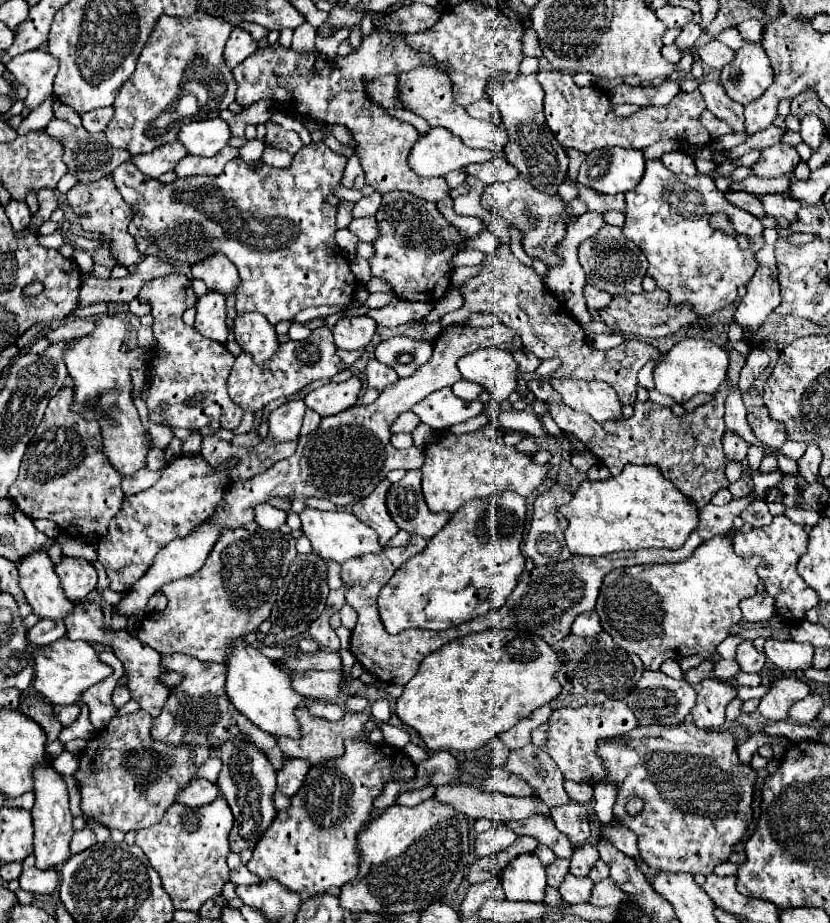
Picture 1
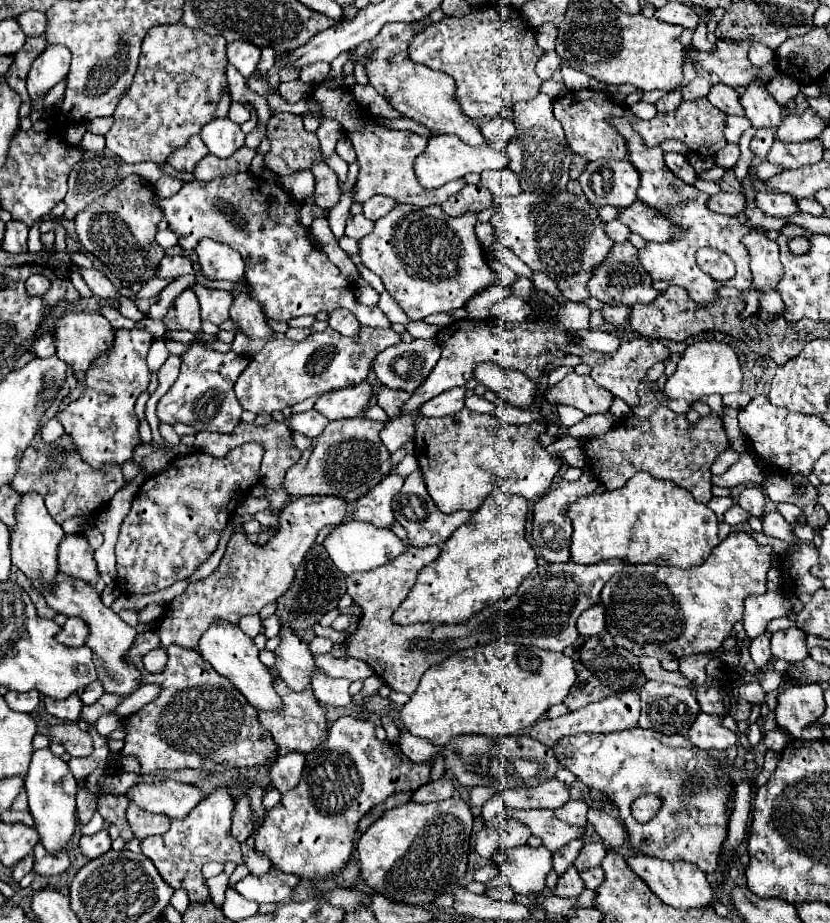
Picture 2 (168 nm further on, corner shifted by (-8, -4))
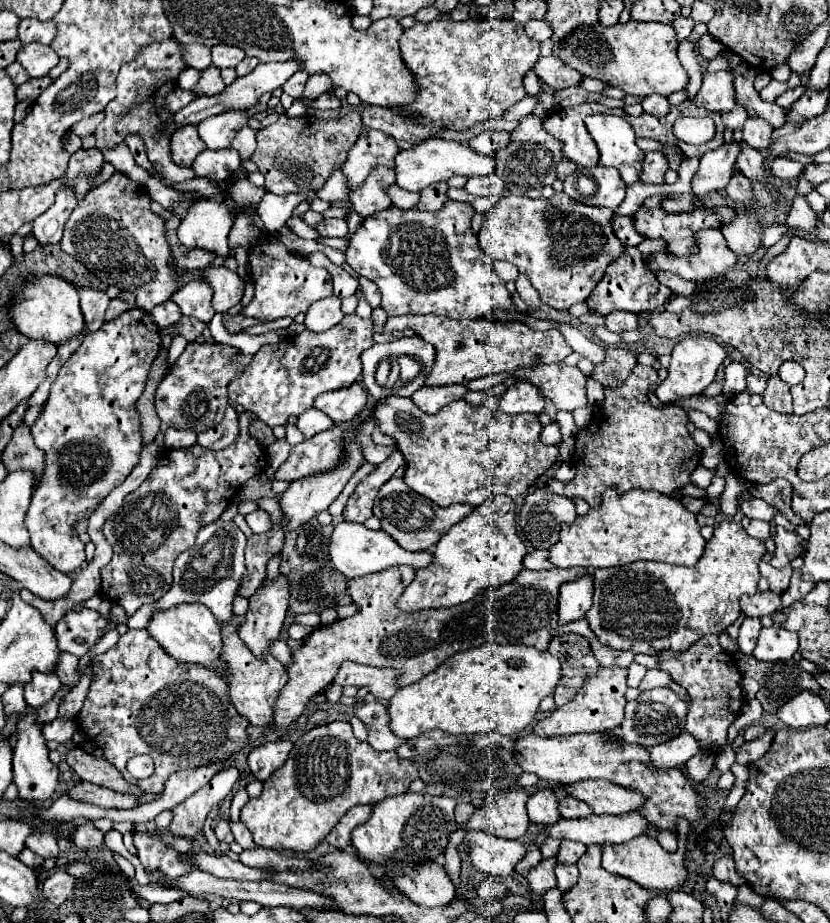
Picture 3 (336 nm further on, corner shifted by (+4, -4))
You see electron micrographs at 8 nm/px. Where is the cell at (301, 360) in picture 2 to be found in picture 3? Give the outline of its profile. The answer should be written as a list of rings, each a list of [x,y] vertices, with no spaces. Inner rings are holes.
[[[351,313],[329,331],[301,331],[275,345],[261,347],[249,367],[229,383],[229,399],[245,411],[255,413],[269,427],[285,425],[293,415],[313,407],[317,395],[349,387],[361,375],[359,355],[373,345],[373,321]]]

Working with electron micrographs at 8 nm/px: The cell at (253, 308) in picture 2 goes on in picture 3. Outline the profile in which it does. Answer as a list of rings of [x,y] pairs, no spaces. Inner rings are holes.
[[[223,265],[209,267],[205,273],[205,279],[213,287],[213,309],[215,311],[225,313],[231,307],[239,305],[245,283],[235,271],[231,271]]]

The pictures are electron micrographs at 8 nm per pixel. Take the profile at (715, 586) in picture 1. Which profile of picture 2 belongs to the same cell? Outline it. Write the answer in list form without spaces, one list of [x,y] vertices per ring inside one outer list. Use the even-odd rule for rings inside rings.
[[[731,533],[711,551],[707,561],[697,567],[679,569],[661,565],[627,565],[625,571],[613,575],[601,591],[601,601],[607,615],[607,631],[613,635],[619,647],[637,657],[655,657],[667,653],[681,659],[697,653],[713,653],[721,647],[723,639],[731,635],[733,625],[743,619],[743,601],[749,595],[761,595],[767,591],[765,577],[771,567],[771,557],[771,547],[759,545],[747,533]]]

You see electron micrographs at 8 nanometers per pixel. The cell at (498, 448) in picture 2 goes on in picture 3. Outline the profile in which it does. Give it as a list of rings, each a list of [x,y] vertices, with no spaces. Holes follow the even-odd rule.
[[[387,397],[383,405],[377,405],[377,423],[385,435],[397,441],[397,449],[405,457],[403,481],[419,495],[431,499],[439,507],[449,507],[453,503],[469,503],[473,507],[481,505],[489,497],[509,495],[511,499],[527,493],[533,481],[543,475],[559,455],[555,445],[541,443],[541,421],[537,415],[505,415],[503,411],[491,411],[485,405],[469,405],[467,401],[453,401],[435,415],[421,413],[409,397]]]

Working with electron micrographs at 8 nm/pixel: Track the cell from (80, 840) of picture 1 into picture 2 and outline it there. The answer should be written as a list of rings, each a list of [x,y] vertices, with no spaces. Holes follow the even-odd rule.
[[[101,829],[99,833],[89,835],[89,837],[83,835],[79,841],[79,849],[87,859],[95,859],[95,857],[107,853],[111,849],[111,839],[107,835],[107,829]]]

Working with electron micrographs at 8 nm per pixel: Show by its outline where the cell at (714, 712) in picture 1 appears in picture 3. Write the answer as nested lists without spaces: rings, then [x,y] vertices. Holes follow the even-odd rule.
[[[683,731],[679,737],[671,739],[667,743],[649,747],[647,751],[649,751],[651,763],[655,767],[673,769],[673,767],[683,767],[687,763],[687,759],[691,759],[693,755],[697,755],[701,751],[701,747],[699,747],[697,739],[693,739],[693,735]]]

